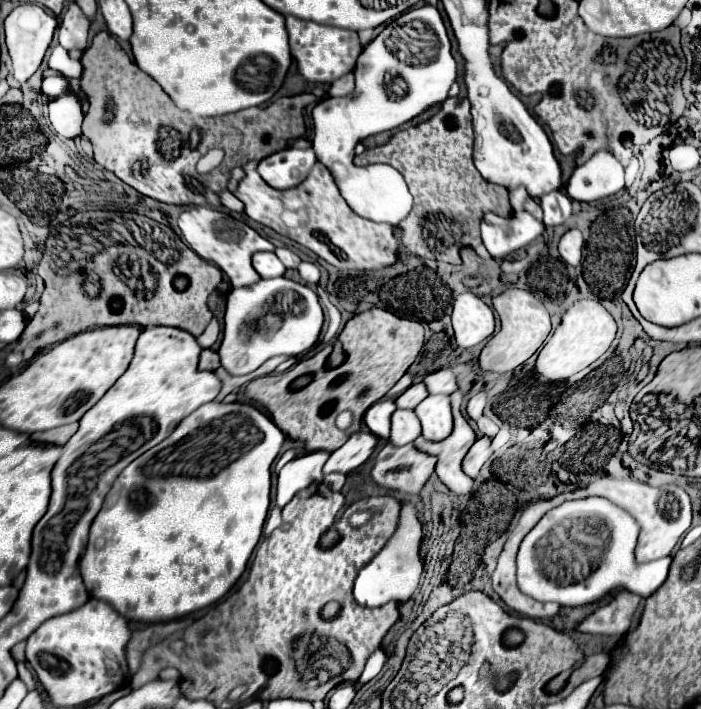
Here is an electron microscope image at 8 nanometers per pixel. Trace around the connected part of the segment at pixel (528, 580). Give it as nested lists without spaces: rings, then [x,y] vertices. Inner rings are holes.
[[[590,496],[564,502],[546,512],[524,536],[516,558],[518,586],[534,600],[556,602],[560,606],[592,604],[612,590],[630,590],[638,596],[650,596],[666,580],[670,562],[638,564],[634,560],[638,530],[638,522],[606,498]],[[564,538],[576,546],[566,552],[568,556],[564,556]],[[576,562],[582,564],[578,578]]]

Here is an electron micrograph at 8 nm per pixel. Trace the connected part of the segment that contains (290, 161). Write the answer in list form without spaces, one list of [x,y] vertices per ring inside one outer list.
[[[286,148],[280,150],[258,164],[258,174],[274,188],[286,190],[302,184],[314,166],[316,156],[314,150],[300,150],[300,148]]]

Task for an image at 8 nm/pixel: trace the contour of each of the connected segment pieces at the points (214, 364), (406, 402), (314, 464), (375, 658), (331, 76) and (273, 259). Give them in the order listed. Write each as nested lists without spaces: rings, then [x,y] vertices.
[[[202,350],[200,368],[202,370],[216,370],[216,368],[220,368],[220,356],[214,350]]]
[[[412,384],[402,396],[398,396],[396,400],[396,406],[398,408],[416,408],[424,398],[428,396],[428,390],[426,390],[426,384]]]
[[[318,450],[304,456],[290,460],[278,472],[278,486],[276,486],[276,506],[284,508],[300,490],[308,488],[310,484],[322,482],[322,466],[328,458],[328,452]]]
[[[378,648],[370,658],[368,658],[368,662],[366,662],[366,668],[364,668],[364,672],[362,672],[362,676],[358,678],[358,684],[366,684],[366,682],[370,682],[380,670],[382,670],[382,666],[384,666],[384,662],[386,662],[386,654]]]
[[[286,16],[286,30],[290,34],[290,50],[298,64],[298,72],[304,76],[304,80],[320,86],[330,86],[334,80],[352,72],[358,56],[362,54],[362,44],[354,30],[324,26],[294,16]]]
[[[258,252],[252,258],[254,268],[258,270],[258,274],[262,274],[262,278],[276,278],[276,276],[284,276],[286,266],[278,260],[278,256],[274,252]]]

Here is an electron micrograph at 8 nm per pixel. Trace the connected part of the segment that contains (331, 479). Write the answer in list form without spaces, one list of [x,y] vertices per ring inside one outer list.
[[[332,472],[332,474],[326,474],[323,479],[324,484],[334,490],[334,492],[340,492],[342,486],[346,484],[346,474],[342,472]]]

